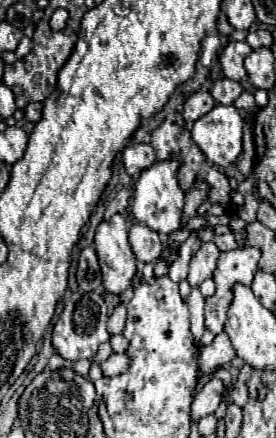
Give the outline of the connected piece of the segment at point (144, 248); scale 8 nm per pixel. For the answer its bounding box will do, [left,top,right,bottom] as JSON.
[129,223,163,263]

